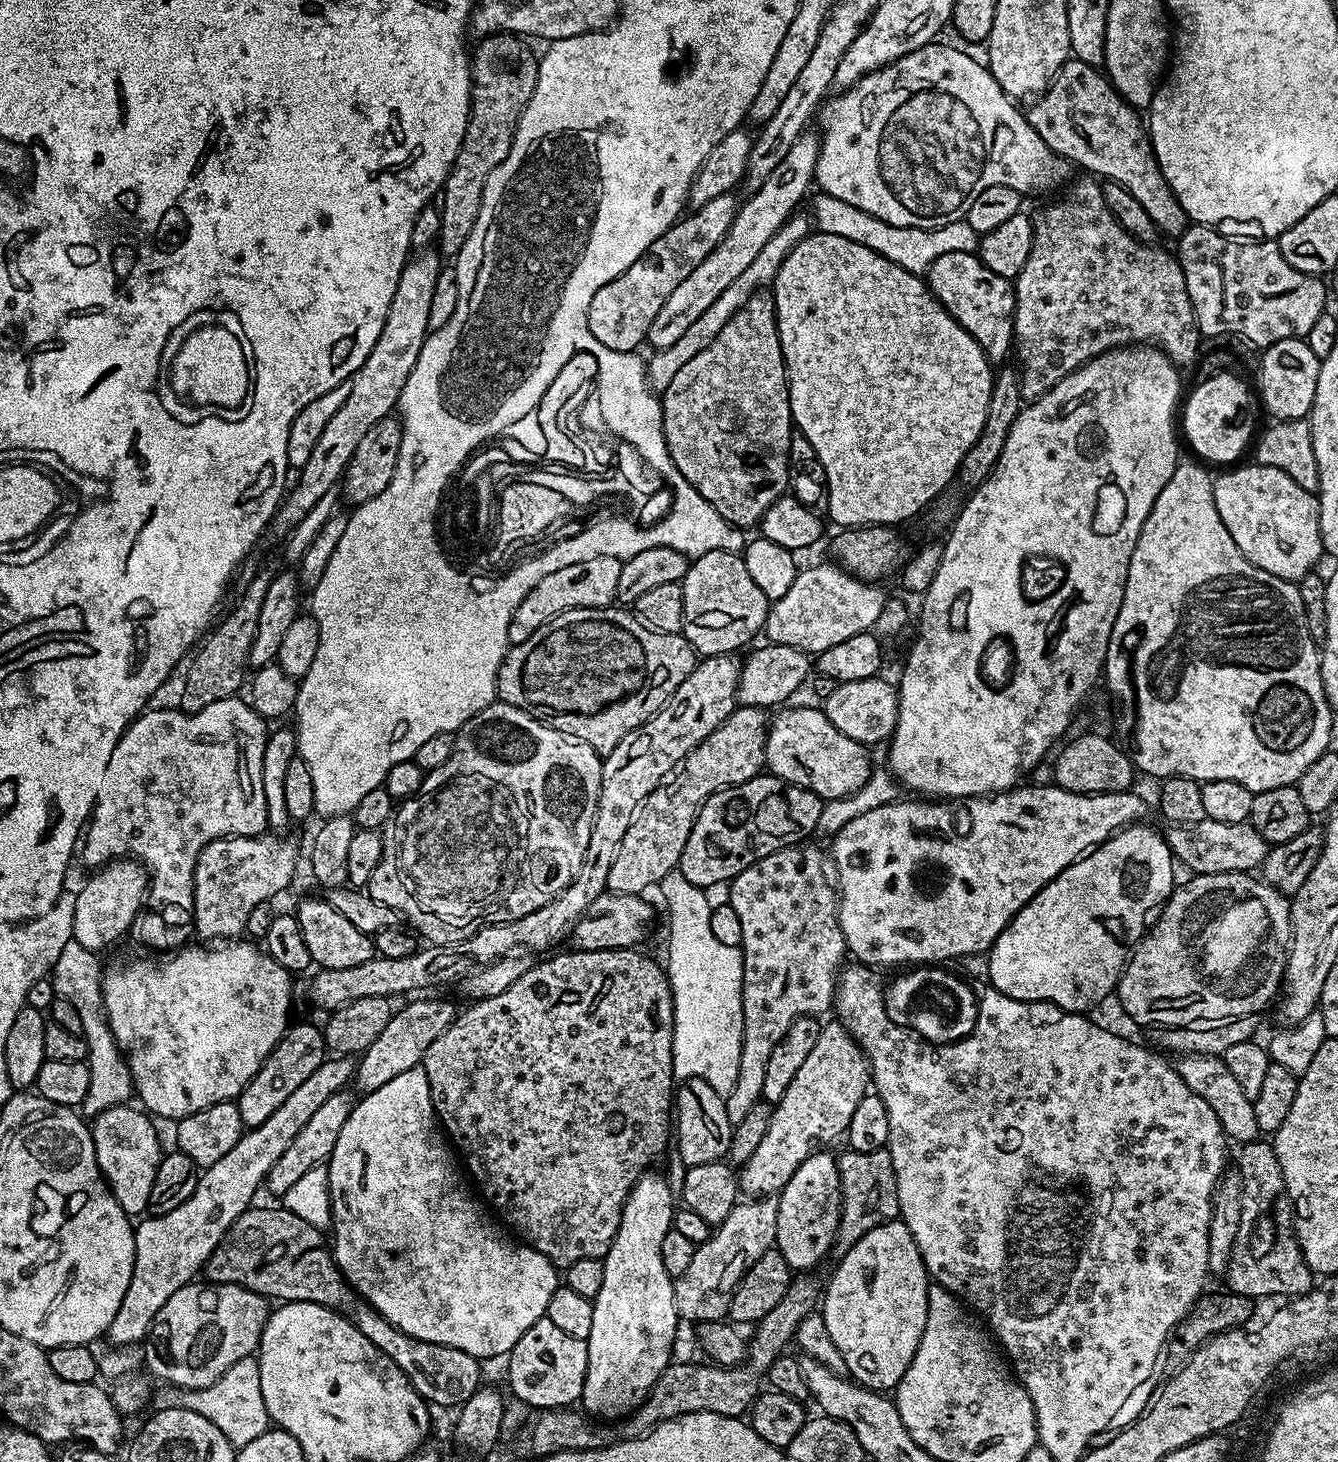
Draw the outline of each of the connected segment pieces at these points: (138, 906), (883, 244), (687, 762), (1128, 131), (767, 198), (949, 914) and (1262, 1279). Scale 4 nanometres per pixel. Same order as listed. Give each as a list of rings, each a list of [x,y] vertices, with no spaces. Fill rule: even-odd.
[[[131,858],[111,860],[109,864],[95,869],[91,875],[92,877],[76,892],[72,939],[82,942],[86,950],[100,954],[103,953],[103,948],[110,947],[123,932],[127,933],[131,929],[132,923],[145,907],[149,875],[144,871],[144,866],[140,861]]]
[[[818,192],[813,195],[813,198],[812,218],[817,231],[850,238],[850,242],[858,242],[882,254],[882,258],[890,258],[890,262],[917,274],[927,273],[934,258],[942,258],[942,254],[976,252],[978,248],[978,234],[969,226],[967,219],[950,222],[946,226],[937,228],[890,226],[890,222],[882,222],[866,214],[866,210],[858,210],[858,206],[850,206],[850,202],[842,202],[841,199],[834,198],[832,195]]]
[[[737,706],[706,739],[694,746],[684,760],[678,774],[667,782],[659,784],[640,804],[634,814],[626,834],[622,837],[622,846],[618,846],[618,855],[614,858],[614,866],[610,866],[610,878],[607,891],[617,892],[619,896],[635,896],[647,893],[647,888],[655,889],[666,874],[677,871],[682,850],[686,850],[686,842],[690,838],[690,830],[694,830],[694,822],[706,802],[716,792],[723,788],[733,788],[736,784],[746,782],[750,778],[761,775],[764,763],[764,747],[768,741],[768,726],[770,720],[763,708],[746,708]]]
[[[1069,58],[1048,89],[1033,104],[1036,105],[1026,112],[1028,121],[1044,139],[1046,146],[1050,146],[1050,150],[1057,152],[1077,169],[1085,168],[1088,171],[1085,173],[1093,177],[1126,186],[1126,190],[1130,190],[1130,194],[1142,202],[1146,214],[1154,218],[1157,228],[1165,237],[1179,237],[1189,227],[1189,218],[1170,190],[1152,153],[1152,142],[1141,113],[1120,97],[1099,67]]]
[[[805,134],[790,146],[786,158],[778,162],[778,167],[770,173],[770,178],[762,182],[762,186],[751,193],[748,201],[741,203],[736,210],[734,222],[728,227],[728,233],[718,242],[716,249],[706,257],[698,266],[694,266],[694,274],[690,274],[678,287],[670,293],[670,298],[662,302],[662,310],[658,310],[654,322],[650,322],[647,343],[653,344],[653,349],[659,350],[666,346],[674,346],[682,334],[686,334],[687,328],[703,314],[714,302],[734,278],[739,278],[745,272],[746,266],[762,254],[762,246],[778,234],[780,227],[784,225],[800,204],[800,199],[808,192],[808,187],[813,187],[816,174],[816,159],[820,153],[820,141],[814,135]]]
[[[1017,786],[1007,792],[998,792],[995,796],[978,796],[975,798],[965,798],[959,802],[929,802],[924,798],[901,798],[886,806],[878,806],[878,810],[866,810],[866,814],[858,814],[858,818],[854,818],[850,822],[846,822],[846,826],[842,826],[842,830],[835,833],[832,844],[832,856],[830,852],[830,860],[836,863],[836,876],[840,879],[838,883],[838,915],[840,917],[840,929],[844,935],[844,942],[849,953],[852,952],[857,961],[869,966],[877,966],[876,964],[910,964],[908,966],[936,966],[941,962],[948,962],[944,960],[952,960],[955,956],[972,956],[975,952],[980,954],[987,953],[991,948],[993,942],[998,938],[998,934],[1002,934],[1008,924],[1018,914],[1018,910],[1022,910],[1022,906],[1026,906],[1026,902],[1030,902],[1034,898],[1034,894],[1038,894],[1038,890],[1042,890],[1042,886],[1046,886],[1058,874],[1062,874],[1062,870],[1066,870],[1074,861],[1080,859],[1081,856],[1092,851],[1093,848],[1098,847],[1099,844],[1104,843],[1122,828],[1127,828],[1129,824],[1135,824],[1145,819],[1144,815],[1148,812],[1148,804],[1142,797],[1136,793],[1136,790],[1129,790],[1127,792],[1107,792],[1106,794],[1078,794],[1071,792],[1065,788],[1057,788],[1055,786]]]
[[[1264,1138],[1241,1144],[1238,1151],[1242,1222],[1230,1254],[1226,1273],[1227,1287],[1235,1295],[1253,1298],[1259,1298],[1260,1295],[1287,1298],[1304,1296],[1314,1287],[1314,1273],[1305,1262],[1300,1244],[1294,1238],[1292,1200],[1288,1197],[1286,1182],[1282,1178],[1282,1166],[1278,1166],[1278,1154]],[[1271,1260],[1276,1260],[1276,1264],[1271,1264]]]

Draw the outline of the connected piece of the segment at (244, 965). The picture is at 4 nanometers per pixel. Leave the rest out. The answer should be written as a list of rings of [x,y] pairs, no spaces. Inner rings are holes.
[[[220,942],[215,946],[200,946],[204,948],[184,946],[175,954],[169,955],[172,957],[160,969],[151,968],[150,965],[136,960],[133,964],[126,965],[125,968],[112,968],[108,973],[107,971],[103,973],[104,1014],[108,1017],[108,1025],[114,1034],[117,1046],[121,1052],[126,1054],[128,1068],[132,1071],[132,1086],[135,1095],[138,1100],[140,1096],[141,1102],[139,1101],[139,1103],[153,1117],[165,1116],[169,1122],[175,1122],[181,1120],[183,1116],[189,1116],[202,1110],[206,1106],[220,1104],[223,1100],[235,1101],[250,1082],[250,1078],[254,1078],[254,1074],[258,1074],[262,1062],[276,1049],[276,1044],[288,1031],[290,1027],[288,1011],[292,1008],[293,973],[278,966],[278,962],[274,962],[268,957],[267,951],[261,950],[259,947],[256,949],[252,944],[240,943],[244,942]]]

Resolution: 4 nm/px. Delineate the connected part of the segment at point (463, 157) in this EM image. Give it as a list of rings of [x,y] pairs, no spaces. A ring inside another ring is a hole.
[[[515,34],[485,36],[470,56],[472,69],[472,105],[468,125],[458,158],[438,196],[440,239],[438,248],[445,257],[454,258],[462,250],[478,210],[482,210],[482,190],[490,170],[494,170],[510,154],[516,127],[525,106],[534,94],[540,62],[537,53],[528,49],[529,41]],[[441,248],[441,249],[440,249]],[[444,252],[445,253],[444,253]]]

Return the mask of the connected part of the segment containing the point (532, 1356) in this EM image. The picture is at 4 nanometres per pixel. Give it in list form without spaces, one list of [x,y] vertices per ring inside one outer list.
[[[542,1319],[534,1322],[507,1353],[508,1384],[512,1392],[532,1410],[567,1408],[580,1399],[588,1365],[588,1345],[578,1338],[570,1338],[558,1330],[554,1322]]]

